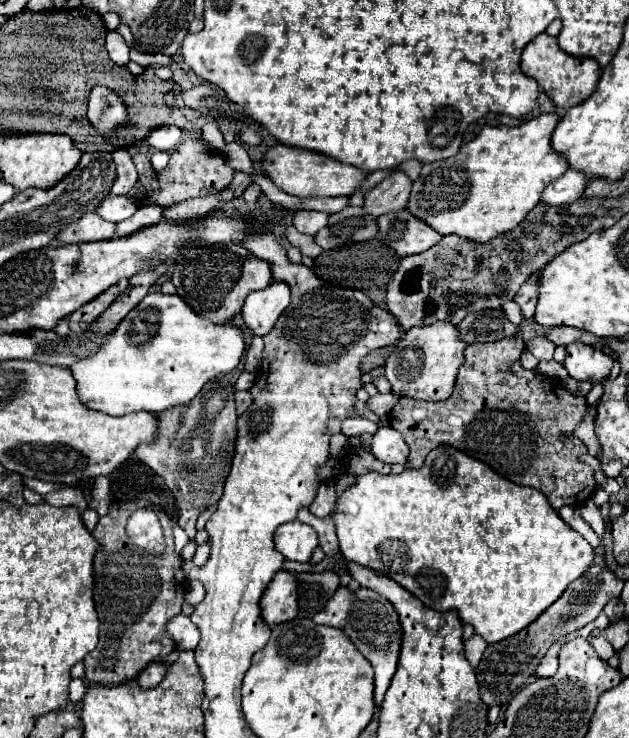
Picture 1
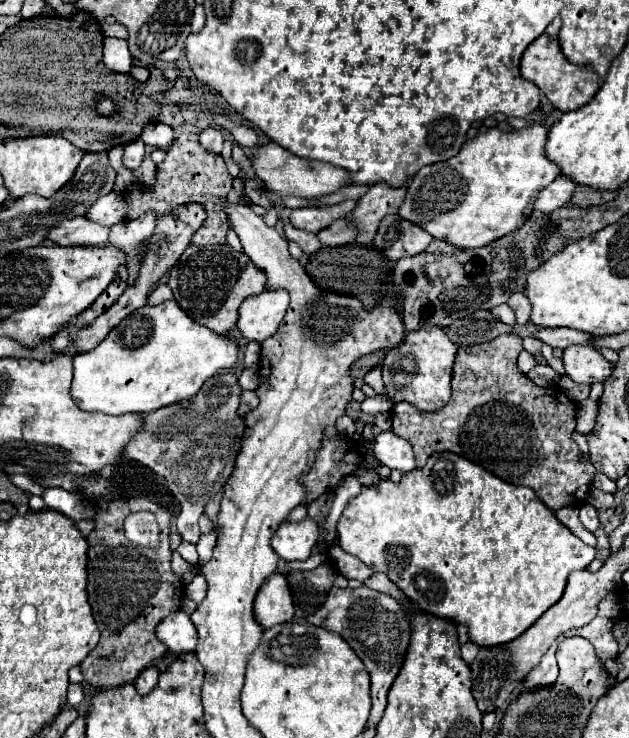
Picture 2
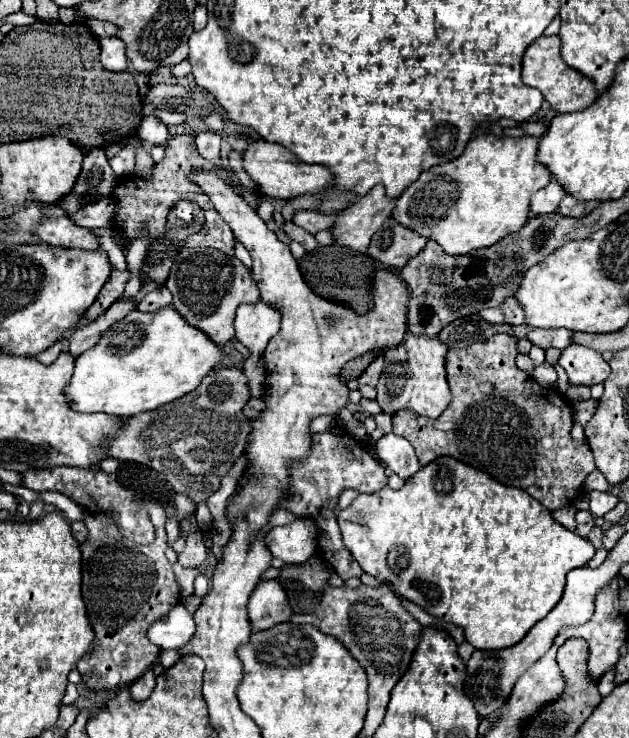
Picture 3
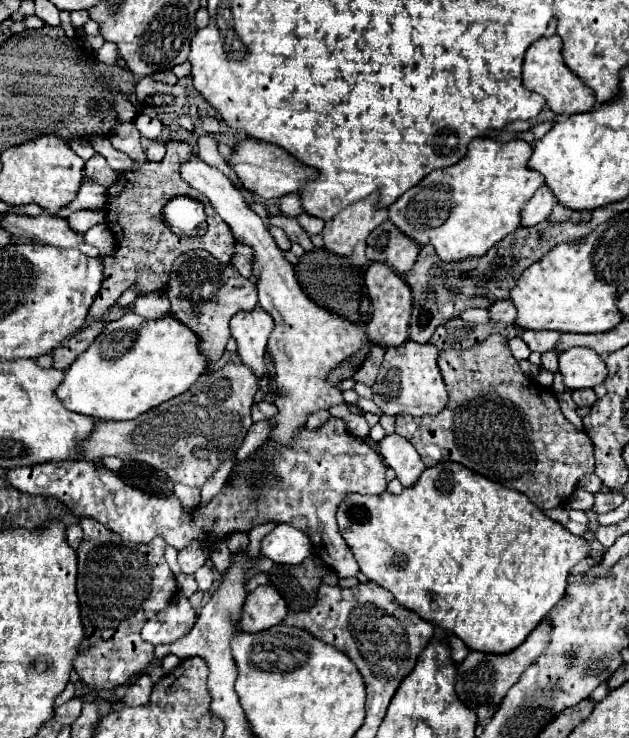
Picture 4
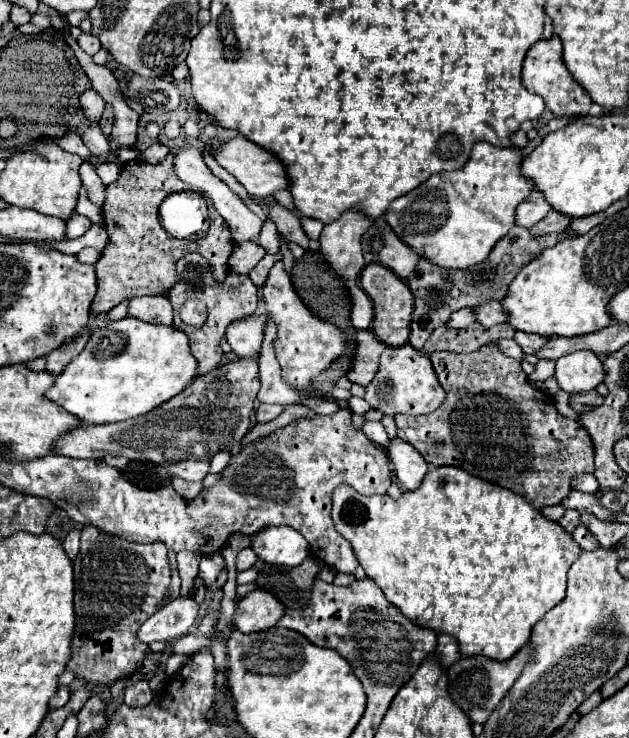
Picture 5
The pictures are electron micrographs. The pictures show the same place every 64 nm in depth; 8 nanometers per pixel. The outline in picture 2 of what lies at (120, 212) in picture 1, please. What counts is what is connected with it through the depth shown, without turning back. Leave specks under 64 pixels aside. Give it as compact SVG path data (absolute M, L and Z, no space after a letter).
M110 192L106 196L102 196L100 200L96 200L96 204L92 204L92 208L86 212L86 216L98 224L104 226L114 226L118 222L124 222L128 216L128 202L122 194Z

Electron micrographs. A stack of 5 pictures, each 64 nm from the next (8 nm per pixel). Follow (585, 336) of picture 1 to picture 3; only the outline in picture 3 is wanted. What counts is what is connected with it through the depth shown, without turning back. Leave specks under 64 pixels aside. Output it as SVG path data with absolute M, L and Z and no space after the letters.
M560 328L560 330L530 330L528 332L528 340L532 340L532 344L540 346L540 348L566 348L572 344L572 336L574 332Z

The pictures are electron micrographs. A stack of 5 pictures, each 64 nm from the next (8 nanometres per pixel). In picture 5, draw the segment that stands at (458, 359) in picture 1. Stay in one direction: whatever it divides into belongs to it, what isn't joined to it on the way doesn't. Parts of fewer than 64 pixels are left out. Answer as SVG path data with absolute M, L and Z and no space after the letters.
M404 344L400 348L386 348L380 356L380 370L374 380L366 386L366 402L384 414L430 414L446 398L444 388L432 368L430 354Z

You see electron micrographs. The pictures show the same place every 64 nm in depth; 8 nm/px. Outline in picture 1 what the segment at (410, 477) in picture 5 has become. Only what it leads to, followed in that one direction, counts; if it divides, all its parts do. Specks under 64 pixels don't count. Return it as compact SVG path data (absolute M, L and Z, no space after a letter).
M380 426L372 438L372 454L384 464L406 464L408 446L398 430L392 426Z

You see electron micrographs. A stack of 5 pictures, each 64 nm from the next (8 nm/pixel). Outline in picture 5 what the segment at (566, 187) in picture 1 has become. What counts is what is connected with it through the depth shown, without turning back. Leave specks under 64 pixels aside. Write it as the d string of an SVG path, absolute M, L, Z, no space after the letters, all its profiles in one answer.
M532 192L532 196L528 196L528 200L524 200L520 204L520 208L516 208L516 224L524 226L524 228L532 228L534 224L538 224L548 212L550 212L550 204L546 202L542 192Z

